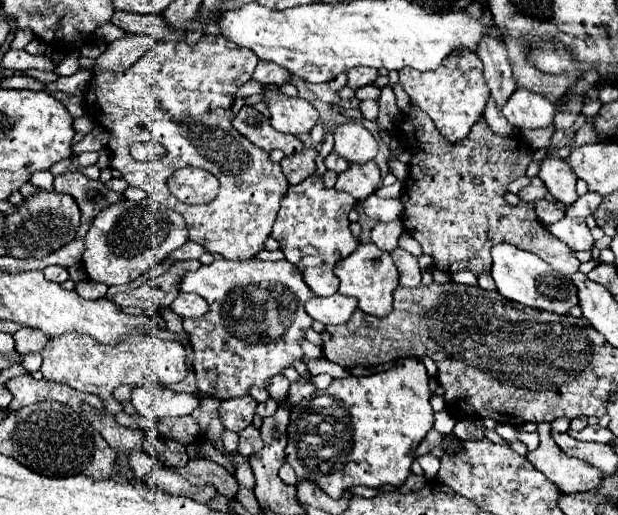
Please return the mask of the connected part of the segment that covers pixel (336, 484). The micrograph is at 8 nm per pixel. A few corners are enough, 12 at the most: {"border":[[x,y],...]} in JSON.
{"border":[[418,357],[294,405],[286,461],[332,499],[402,485],[434,425]]}

